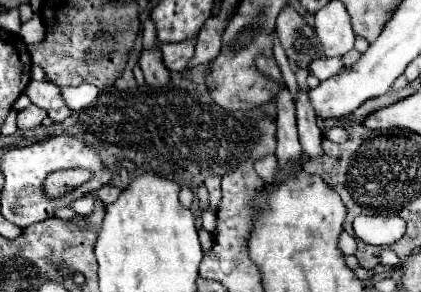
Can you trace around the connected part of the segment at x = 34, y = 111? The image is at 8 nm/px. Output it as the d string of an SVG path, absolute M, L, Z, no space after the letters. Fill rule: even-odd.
M29 106L25 110L21 110L17 114L17 128L19 130L29 130L29 128L37 128L41 124L41 120L45 118L45 110L41 110L39 106Z

